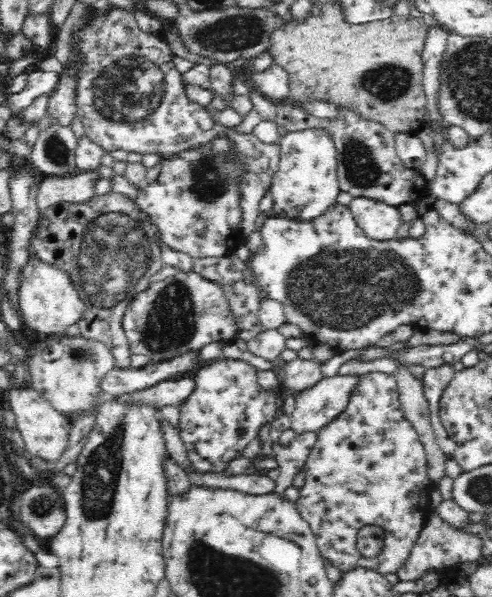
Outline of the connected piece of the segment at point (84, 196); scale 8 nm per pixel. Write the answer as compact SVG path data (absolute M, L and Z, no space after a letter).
M81 171L76 176L44 176L43 180L39 183L36 205L40 210L40 213L44 213L51 205L60 202L70 202L70 203L82 203L94 195L94 186L96 181L100 178L96 171Z

